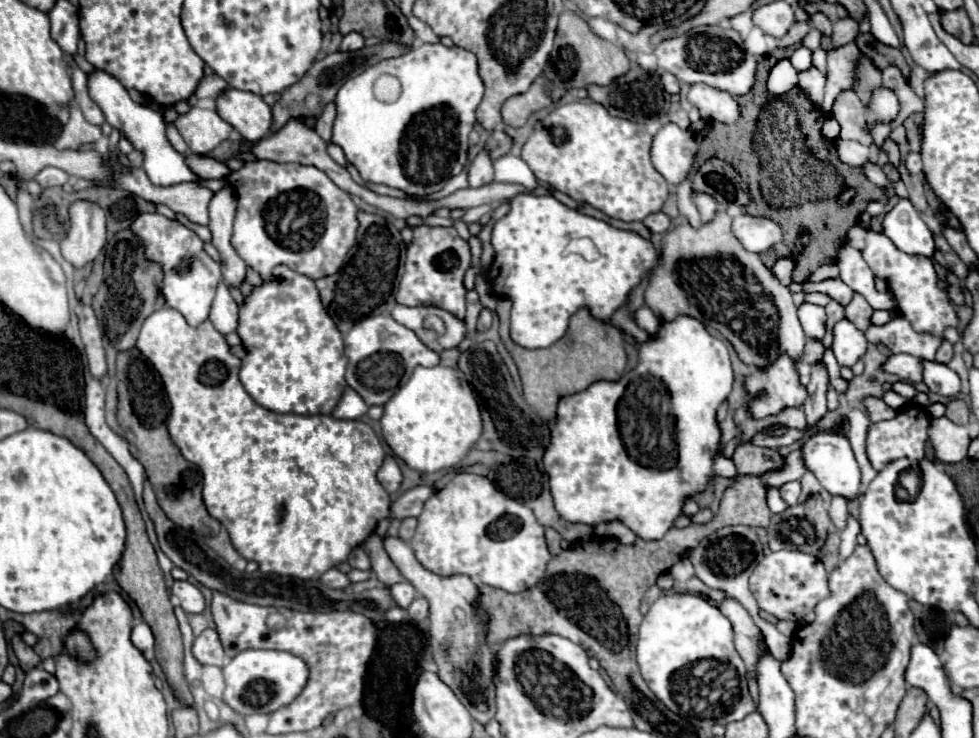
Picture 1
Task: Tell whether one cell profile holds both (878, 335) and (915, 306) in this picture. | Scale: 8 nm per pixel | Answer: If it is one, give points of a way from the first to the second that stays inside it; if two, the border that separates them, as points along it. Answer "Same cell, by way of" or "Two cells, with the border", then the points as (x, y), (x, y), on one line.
Two cells, with the border (895, 314), (908, 319), (911, 327), (917, 333), (934, 335), (942, 340)

